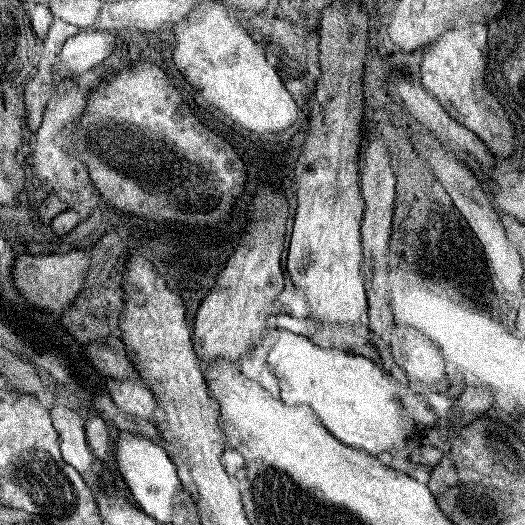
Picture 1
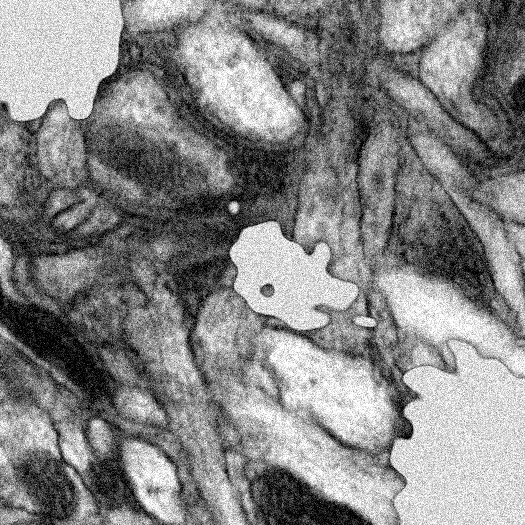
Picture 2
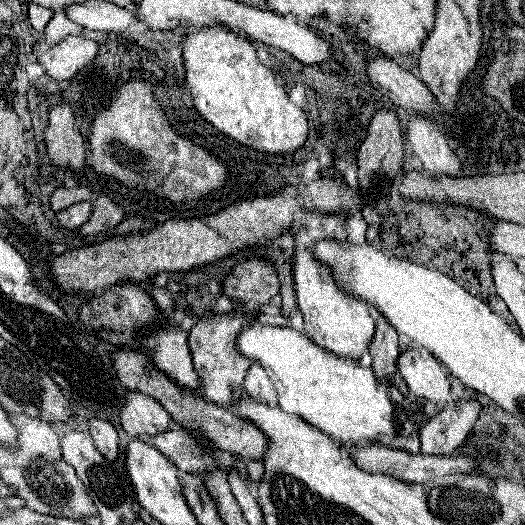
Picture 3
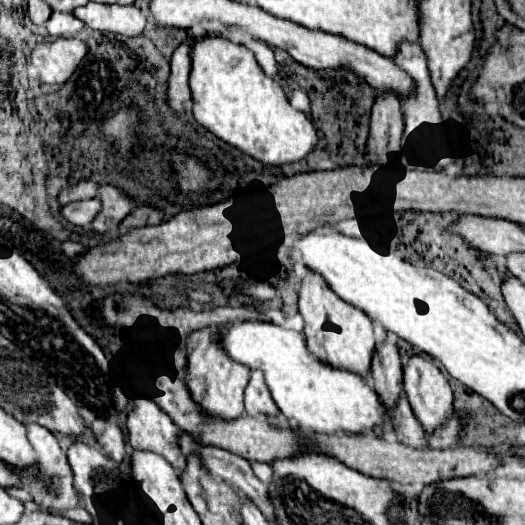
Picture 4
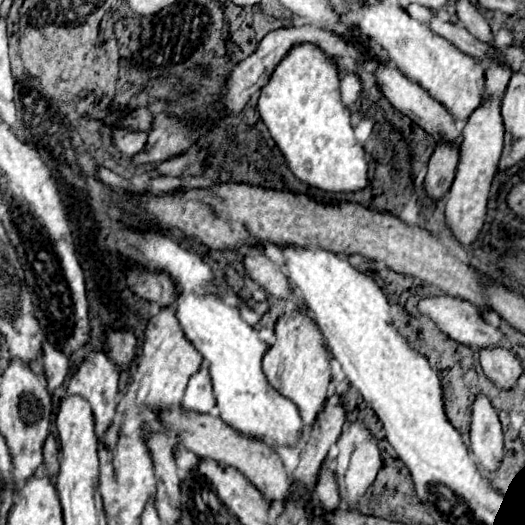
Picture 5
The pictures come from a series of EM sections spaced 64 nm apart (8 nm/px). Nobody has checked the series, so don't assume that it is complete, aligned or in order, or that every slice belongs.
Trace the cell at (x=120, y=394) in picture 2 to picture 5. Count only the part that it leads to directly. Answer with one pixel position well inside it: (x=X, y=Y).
(x=95, y=381)

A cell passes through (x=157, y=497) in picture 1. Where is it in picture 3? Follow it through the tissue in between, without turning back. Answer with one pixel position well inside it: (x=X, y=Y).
(x=157, y=489)

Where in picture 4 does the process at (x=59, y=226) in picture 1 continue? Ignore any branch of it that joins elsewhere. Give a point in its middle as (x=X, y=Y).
(x=83, y=213)

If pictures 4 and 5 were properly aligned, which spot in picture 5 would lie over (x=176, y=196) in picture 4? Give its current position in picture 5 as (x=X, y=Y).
(x=211, y=166)

